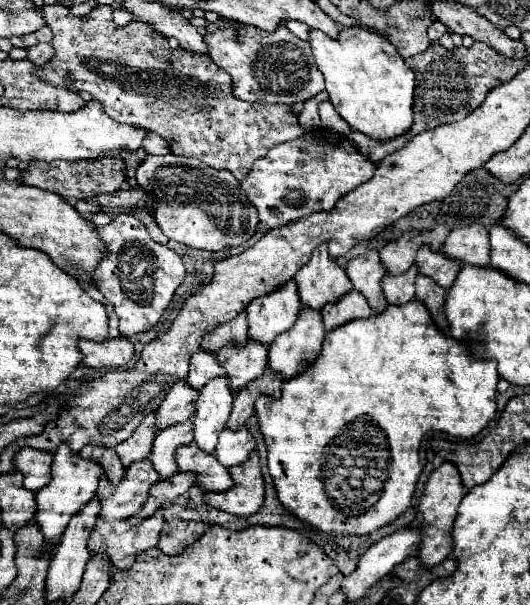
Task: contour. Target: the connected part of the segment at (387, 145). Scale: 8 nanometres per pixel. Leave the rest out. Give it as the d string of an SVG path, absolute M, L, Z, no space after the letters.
M352 131L352 133L348 135L348 139L350 139L350 141L352 141L364 155L368 155L370 161L378 163L384 155L390 155L390 153L402 149L402 147L410 141L410 135L404 133L404 135L396 137L396 139L376 141L376 139L368 139L368 137L366 137L364 133L360 133L360 131Z

